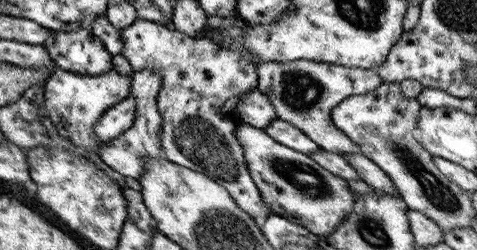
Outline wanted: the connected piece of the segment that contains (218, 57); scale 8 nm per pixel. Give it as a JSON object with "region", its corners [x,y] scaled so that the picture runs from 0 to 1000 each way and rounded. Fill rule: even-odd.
{"region":[[[289,72],[279,88],[281,96],[264,112],[247,116],[247,140],[256,164],[254,220],[268,244],[277,284],[314,272],[338,304],[327,440],[338,472],[333,572],[342,624],[348,624],[348,640],[363,656],[419,688],[461,736],[488,792],[495,824],[520,864],[558,872],[570,860],[524,712],[516,676],[509,592],[503,592],[493,548],[493,504],[507,492],[493,444],[497,436],[493,416],[503,384],[516,384],[516,368],[537,360],[539,296],[530,248],[436,152],[398,152],[363,112],[348,116],[338,96]]]}

